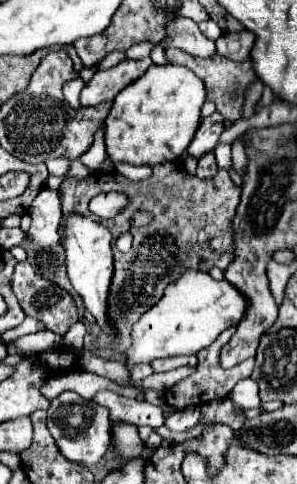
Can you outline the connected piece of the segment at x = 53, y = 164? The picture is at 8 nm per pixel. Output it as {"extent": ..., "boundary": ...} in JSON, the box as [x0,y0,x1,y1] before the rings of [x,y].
{"extent":[46,157,70,177],"boundary":[[[60,157],[60,159],[48,159],[46,161],[46,167],[48,167],[48,173],[50,175],[58,175],[58,177],[64,177],[70,169],[70,159],[66,157]]]}

